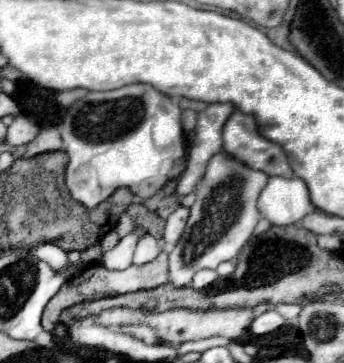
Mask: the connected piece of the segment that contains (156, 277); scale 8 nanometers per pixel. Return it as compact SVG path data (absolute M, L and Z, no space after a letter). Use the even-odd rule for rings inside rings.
M162 251L154 261L144 263L144 265L130 265L128 269L122 271L110 271L104 265L90 265L84 273L80 273L80 277L76 277L74 281L70 281L68 285L64 285L60 289L60 293L56 293L44 313L42 313L42 327L52 331L56 325L56 319L60 317L60 313L76 303L84 303L84 301L94 301L100 297L112 297L112 295L120 295L120 293L132 293L136 289L152 289L156 285L164 285L168 281L168 253Z

